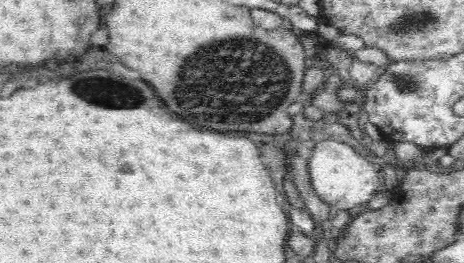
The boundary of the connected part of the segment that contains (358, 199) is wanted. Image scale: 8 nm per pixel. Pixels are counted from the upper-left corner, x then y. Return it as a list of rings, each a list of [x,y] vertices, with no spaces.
[[[334,141],[317,142],[311,151],[306,152],[309,162],[310,181],[316,195],[338,210],[350,210],[372,199],[378,182],[379,169],[370,160],[358,153],[358,148]]]

